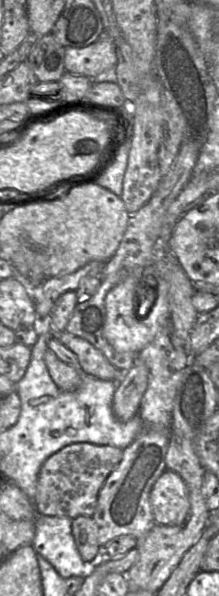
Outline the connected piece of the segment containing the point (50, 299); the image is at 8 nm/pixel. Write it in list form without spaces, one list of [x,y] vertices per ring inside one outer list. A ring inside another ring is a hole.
[[[91,261],[72,273],[48,277],[34,288],[34,308],[39,320],[47,320],[58,298],[66,291],[76,291],[84,277],[101,277],[104,264]]]

